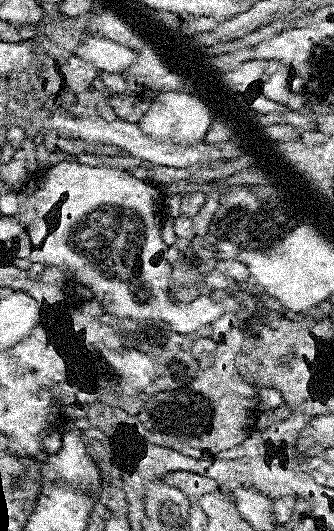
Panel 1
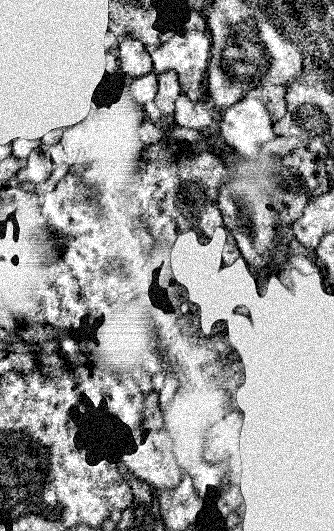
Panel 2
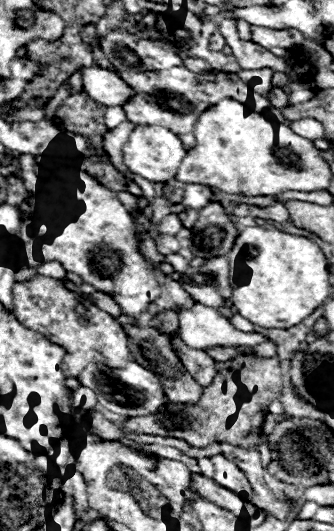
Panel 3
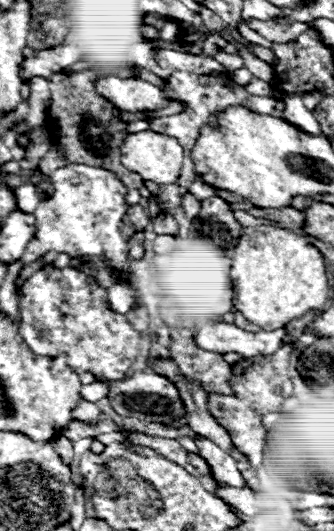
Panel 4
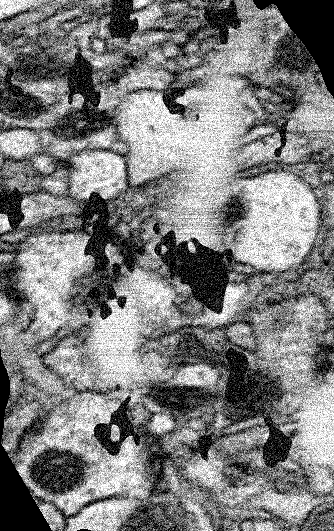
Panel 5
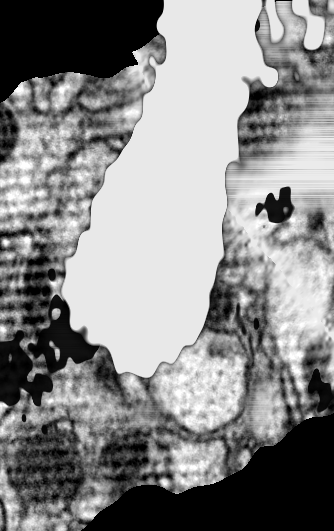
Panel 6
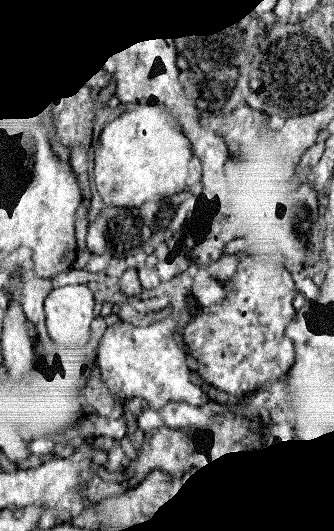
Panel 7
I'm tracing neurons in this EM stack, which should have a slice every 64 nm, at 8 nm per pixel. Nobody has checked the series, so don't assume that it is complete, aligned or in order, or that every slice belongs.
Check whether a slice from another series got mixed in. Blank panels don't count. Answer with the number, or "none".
2

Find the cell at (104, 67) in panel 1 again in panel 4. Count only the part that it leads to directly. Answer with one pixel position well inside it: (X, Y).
(130, 94)

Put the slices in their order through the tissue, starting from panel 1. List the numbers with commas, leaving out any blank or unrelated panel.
1, 5, 3, 6, 4, 7

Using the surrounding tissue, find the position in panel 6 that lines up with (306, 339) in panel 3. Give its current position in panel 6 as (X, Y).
(152, 430)

